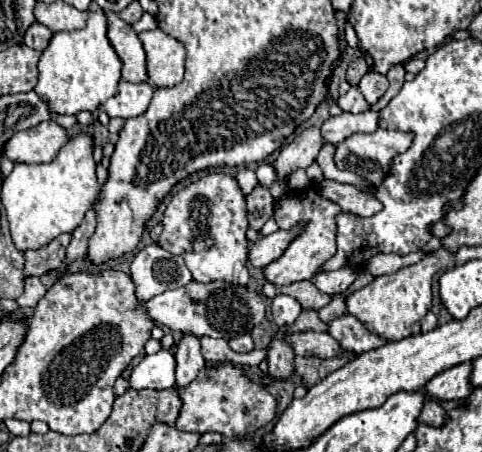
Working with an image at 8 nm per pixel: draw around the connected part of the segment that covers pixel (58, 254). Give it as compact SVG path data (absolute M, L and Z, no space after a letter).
M61 233L59 237L55 237L51 243L47 243L41 249L31 249L25 251L25 275L45 275L47 271L59 269L63 259L65 259L65 249L71 241L69 233Z

